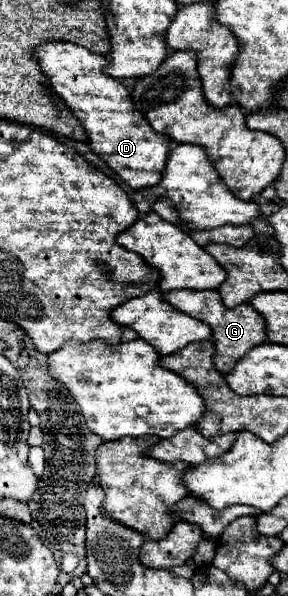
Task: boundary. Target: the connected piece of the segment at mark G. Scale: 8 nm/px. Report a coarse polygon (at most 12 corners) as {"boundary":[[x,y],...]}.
{"boundary":[[176,291],[164,299],[208,323],[214,365],[230,373],[268,341],[266,321],[244,303],[228,311],[216,291]]}

